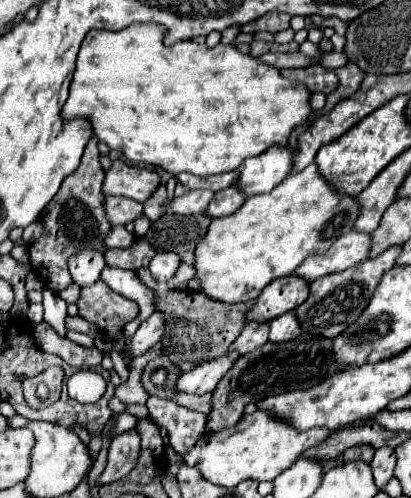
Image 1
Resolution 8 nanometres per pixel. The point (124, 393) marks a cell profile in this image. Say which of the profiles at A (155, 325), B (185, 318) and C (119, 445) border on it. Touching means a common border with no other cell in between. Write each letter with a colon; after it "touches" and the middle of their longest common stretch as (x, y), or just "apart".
A: touches (148, 350)
B: touches (163, 347)
C: apart

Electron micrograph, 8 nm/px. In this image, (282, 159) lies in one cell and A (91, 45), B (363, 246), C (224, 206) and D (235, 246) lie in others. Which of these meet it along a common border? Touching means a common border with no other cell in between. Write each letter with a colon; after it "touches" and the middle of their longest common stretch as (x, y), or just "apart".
A: touches (262, 152)
B: apart
C: touches (242, 190)
D: touches (272, 189)

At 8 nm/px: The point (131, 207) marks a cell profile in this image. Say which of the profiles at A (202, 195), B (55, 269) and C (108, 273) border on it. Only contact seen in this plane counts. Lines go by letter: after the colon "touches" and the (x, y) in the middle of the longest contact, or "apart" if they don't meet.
A: apart
B: touches (105, 212)
C: apart

